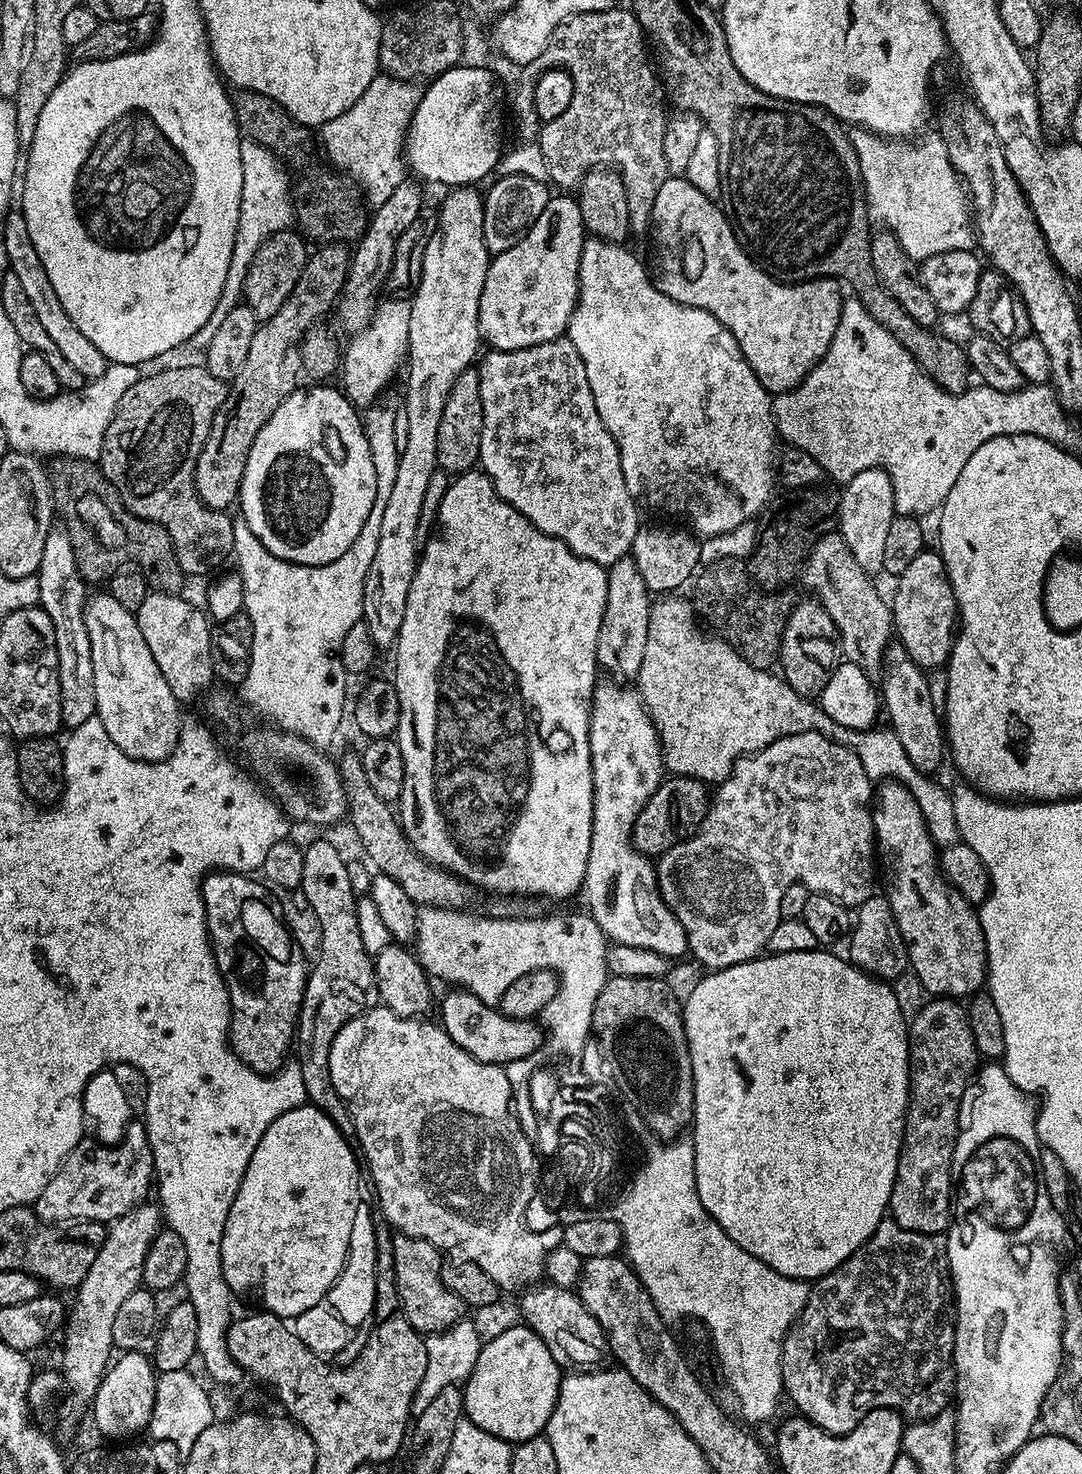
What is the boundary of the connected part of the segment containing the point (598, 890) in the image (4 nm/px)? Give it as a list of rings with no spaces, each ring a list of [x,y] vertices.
[[[597,683],[592,694],[592,707],[588,718],[588,737],[592,755],[592,837],[590,858],[586,862],[582,896],[588,899],[587,911],[598,922],[609,941],[626,946],[641,947],[669,958],[688,952],[688,939],[668,904],[660,897],[656,886],[656,869],[653,861],[644,856],[632,844],[632,827],[636,815],[658,790],[665,779],[664,754],[660,747],[660,735],[652,725],[644,699],[635,687],[623,688],[623,683]]]

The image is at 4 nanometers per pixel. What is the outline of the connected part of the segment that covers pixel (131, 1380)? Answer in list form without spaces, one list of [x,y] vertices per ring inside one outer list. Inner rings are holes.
[[[128,1350],[121,1353],[120,1356],[117,1361],[115,1359],[109,1365],[90,1405],[90,1416],[92,1412],[95,1426],[100,1433],[110,1438],[126,1438],[140,1430],[142,1432],[149,1423],[153,1409],[156,1372],[151,1359],[138,1350]]]

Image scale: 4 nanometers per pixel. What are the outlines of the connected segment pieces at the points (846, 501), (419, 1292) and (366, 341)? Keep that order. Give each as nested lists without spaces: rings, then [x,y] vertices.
[[[881,468],[864,471],[847,481],[840,497],[838,531],[850,552],[863,569],[869,572],[885,569],[886,540],[896,517],[896,496],[889,474]]]
[[[403,1234],[393,1235],[392,1272],[396,1275],[396,1296],[400,1299],[399,1311],[421,1334],[446,1332],[452,1325],[465,1319],[466,1306],[440,1280],[441,1249],[430,1242]]]
[[[404,298],[387,299],[377,303],[372,320],[362,331],[353,333],[352,340],[342,352],[340,386],[347,399],[360,410],[379,399],[378,394],[391,380],[398,366],[403,365],[408,353],[410,302]]]

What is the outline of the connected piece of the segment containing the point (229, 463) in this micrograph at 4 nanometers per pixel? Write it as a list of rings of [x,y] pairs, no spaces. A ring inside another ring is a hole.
[[[340,242],[325,244],[328,244],[325,248],[309,255],[294,290],[290,290],[278,314],[257,327],[242,371],[238,378],[227,385],[228,396],[222,402],[224,412],[217,410],[220,420],[214,420],[216,428],[210,426],[209,436],[212,440],[206,438],[196,463],[196,493],[208,508],[214,504],[222,504],[228,510],[239,501],[250,448],[267,422],[264,416],[270,418],[270,414],[274,414],[274,410],[282,406],[288,395],[297,391],[296,379],[301,379],[302,376],[300,343],[310,329],[323,321],[320,319],[331,308],[333,311],[337,307],[344,284],[348,281],[350,252]]]

